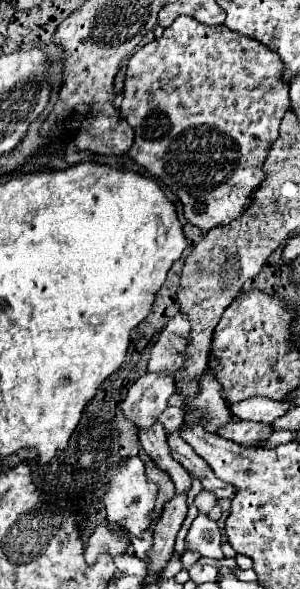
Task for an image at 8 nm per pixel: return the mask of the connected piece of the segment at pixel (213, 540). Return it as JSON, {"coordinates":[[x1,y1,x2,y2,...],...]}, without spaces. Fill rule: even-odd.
{"coordinates":[[199,513,197,519,193,521,187,539,185,539,187,549,199,551,203,557,217,557,221,559,221,531,215,521,211,521,205,513]]}

